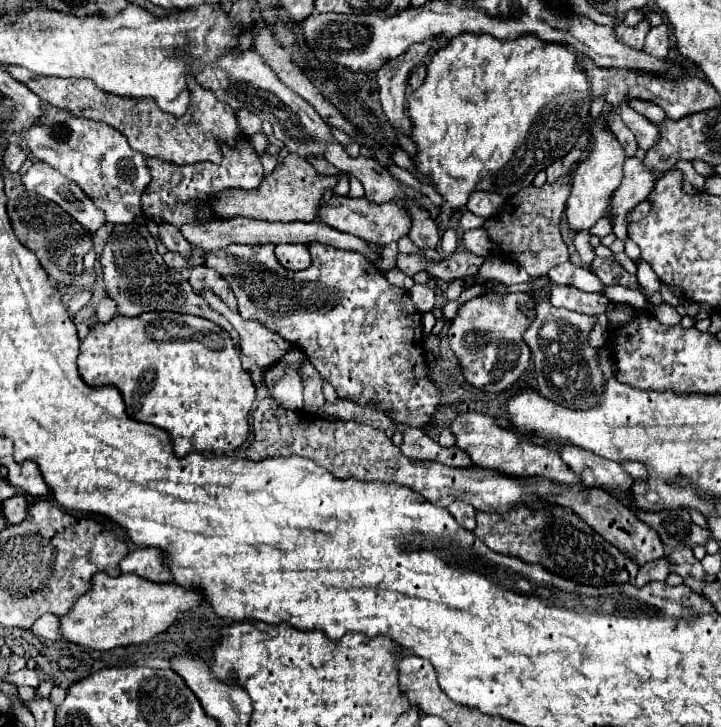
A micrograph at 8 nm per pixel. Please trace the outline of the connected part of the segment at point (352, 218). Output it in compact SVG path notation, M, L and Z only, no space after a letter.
M342 196L340 206L320 206L318 208L318 220L340 230L340 232L348 232L354 234L362 240L368 242L380 242L380 244L390 244L396 242L400 236L408 234L410 230L410 218L408 212L398 206L396 202L388 202L388 204L372 204L366 198L350 198L350 196Z

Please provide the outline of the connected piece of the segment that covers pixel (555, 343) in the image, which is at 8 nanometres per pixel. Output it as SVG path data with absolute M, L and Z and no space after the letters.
M536 302L536 320L526 330L524 340L534 356L534 378L542 396L568 406L568 408L592 408L604 386L602 372L596 366L596 350L588 344L588 332L594 322L628 322L634 308L630 304L610 304L600 316L586 316L566 308L554 308L550 302Z

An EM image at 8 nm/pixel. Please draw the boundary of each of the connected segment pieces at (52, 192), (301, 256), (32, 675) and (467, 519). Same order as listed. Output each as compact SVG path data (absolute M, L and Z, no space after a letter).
M34 162L30 170L22 176L22 184L28 192L36 192L56 202L62 210L74 216L88 232L96 232L106 222L104 212L92 204L92 200L80 190L76 182L68 180L44 162Z
M280 244L276 246L276 258L288 270L304 270L310 266L310 254L304 244Z
M22 668L22 670L14 672L14 674L10 674L8 680L14 682L14 684L18 684L18 686L32 686L32 688L38 686L38 676L36 676L36 672L34 672L34 670L28 670L28 668Z
M456 502L456 504L450 504L448 506L448 512L454 516L454 520L464 526L466 530L474 530L476 528L476 520L474 520L474 514L476 510L470 506L470 504L464 504L464 502Z

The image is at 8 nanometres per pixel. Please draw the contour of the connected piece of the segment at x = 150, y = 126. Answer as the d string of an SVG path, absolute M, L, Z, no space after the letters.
M36 76L34 80L26 82L26 86L44 102L62 108L76 116L86 116L98 122L106 122L120 130L134 150L142 152L144 156L156 156L174 164L192 164L192 162L220 162L222 152L218 148L218 140L226 140L234 144L236 134L240 132L236 114L228 104L220 102L210 90L202 88L194 76L188 76L188 92L192 92L192 100L188 104L188 112L176 120L176 116L168 116L168 112L160 112L156 100L152 98L128 98L128 96L112 96L106 92L96 90L92 80L76 80L76 78L46 78Z

